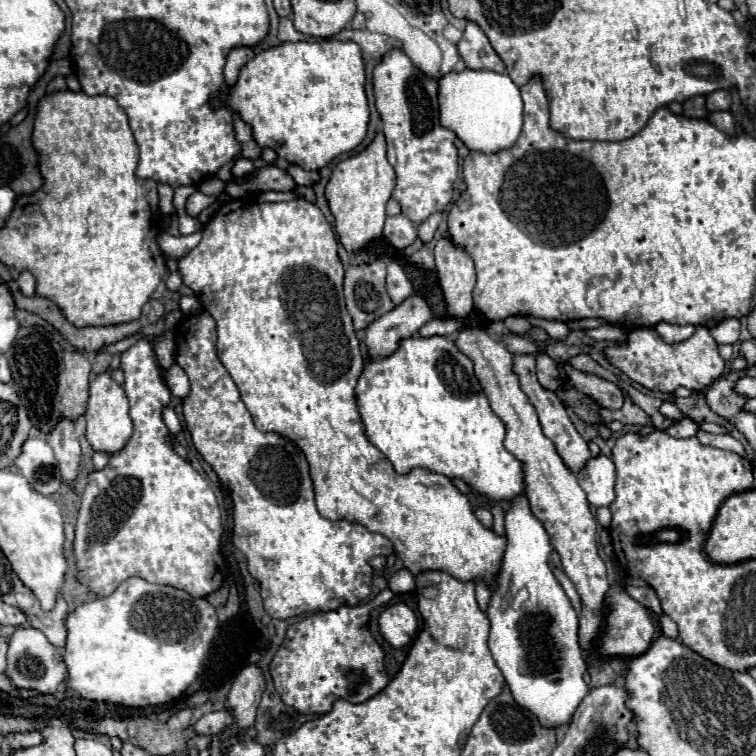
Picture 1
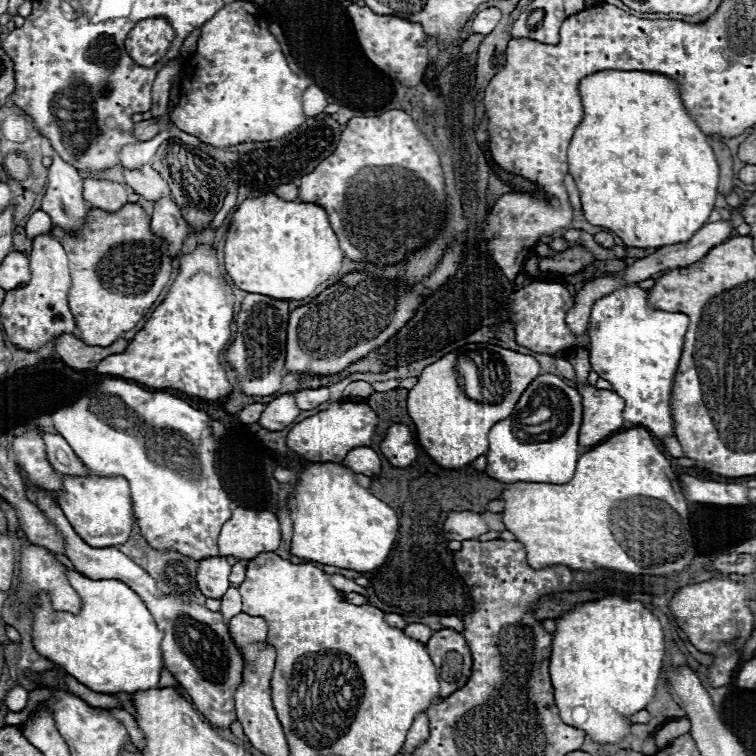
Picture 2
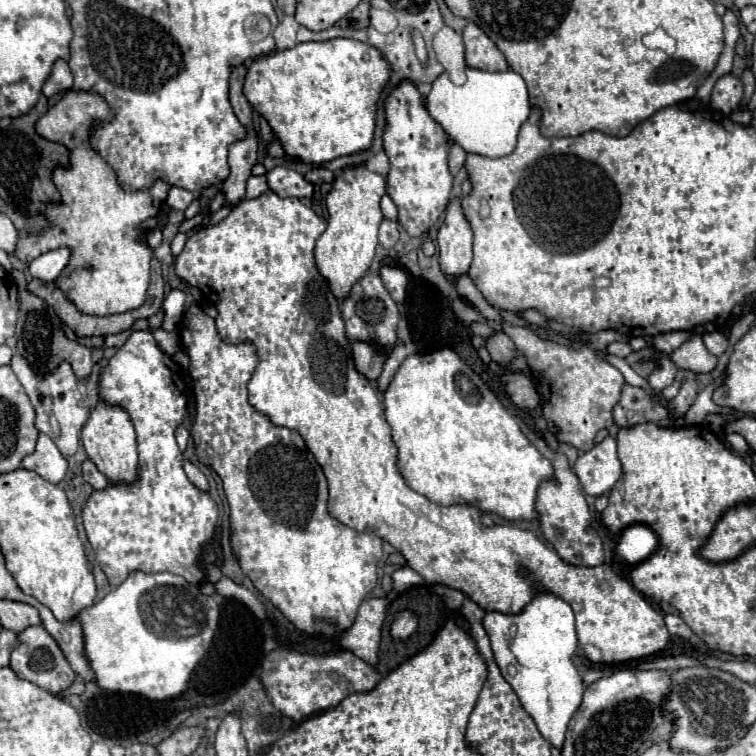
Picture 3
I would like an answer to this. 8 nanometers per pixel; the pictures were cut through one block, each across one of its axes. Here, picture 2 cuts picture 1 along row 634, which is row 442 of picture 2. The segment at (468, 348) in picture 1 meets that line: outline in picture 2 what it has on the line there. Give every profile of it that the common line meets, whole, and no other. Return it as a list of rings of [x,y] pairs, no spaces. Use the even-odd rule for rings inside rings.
[[[584,382],[580,394],[584,406],[584,422],[578,440],[582,446],[594,446],[624,426],[624,400],[616,392],[598,390],[596,386]]]

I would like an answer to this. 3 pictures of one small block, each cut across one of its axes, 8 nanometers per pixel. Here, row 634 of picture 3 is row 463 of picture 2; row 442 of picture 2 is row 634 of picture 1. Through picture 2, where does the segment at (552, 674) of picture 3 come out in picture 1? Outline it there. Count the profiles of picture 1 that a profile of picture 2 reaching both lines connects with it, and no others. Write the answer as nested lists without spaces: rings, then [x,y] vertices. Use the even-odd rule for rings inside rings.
[[[526,496],[514,498],[512,508],[506,512],[506,538],[508,548],[498,588],[486,610],[490,620],[488,648],[516,704],[528,708],[544,728],[558,728],[570,722],[574,710],[588,694],[588,684],[584,682],[586,662],[578,644],[578,614],[552,574],[550,536],[530,512]],[[522,588],[528,590],[530,598],[520,608],[514,608],[514,596]]]

